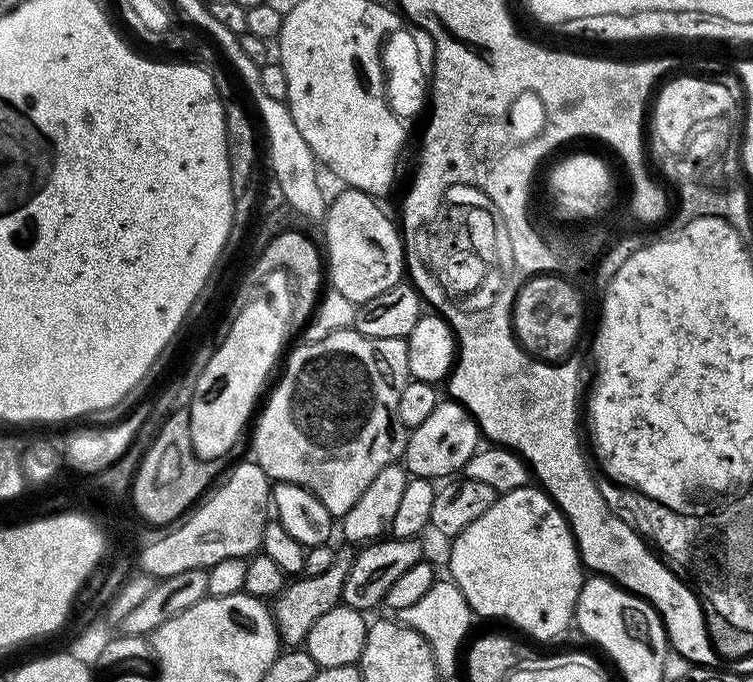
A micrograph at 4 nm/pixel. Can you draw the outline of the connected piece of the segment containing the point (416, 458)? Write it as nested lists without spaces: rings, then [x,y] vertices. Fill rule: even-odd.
[[[441,402],[434,406],[430,418],[426,418],[422,426],[408,432],[402,463],[413,477],[440,482],[445,478],[455,477],[464,469],[468,459],[476,453],[481,444],[482,433],[471,414],[464,409],[464,405]]]

